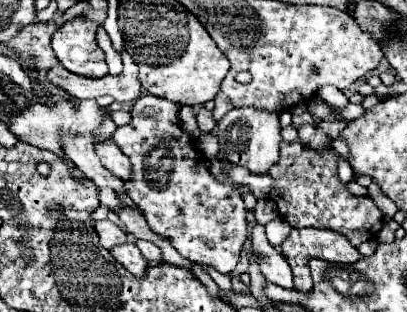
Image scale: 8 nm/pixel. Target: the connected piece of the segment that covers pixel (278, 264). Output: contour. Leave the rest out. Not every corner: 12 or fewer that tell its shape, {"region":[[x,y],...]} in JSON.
{"region":[[254,225],[250,241],[262,275],[292,289],[290,265],[268,243],[264,225]]}

